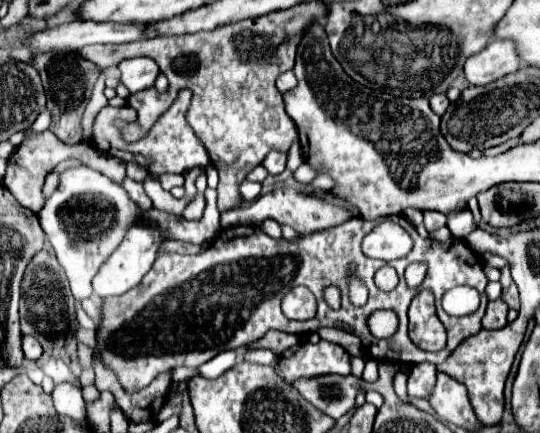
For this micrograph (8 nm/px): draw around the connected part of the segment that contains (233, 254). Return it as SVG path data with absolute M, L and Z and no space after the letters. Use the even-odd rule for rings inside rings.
M396 215L394 221L404 225L404 229L412 235L414 249L404 259L394 261L400 283L390 293L378 291L372 279L374 273L384 265L384 261L368 259L360 249L362 237L370 233L378 221L364 221L360 217L352 217L338 227L314 235L302 235L298 241L272 239L258 227L240 225L222 229L222 233L218 233L212 241L214 245L196 255L160 253L156 263L152 265L152 271L148 271L148 275L142 279L140 287L134 287L122 297L102 299L102 315L96 331L96 357L116 373L126 391L138 391L162 371L174 367L200 367L202 363L210 361L214 355L226 349L246 347L248 343L260 339L268 329L304 335L314 333L320 327L338 327L358 335L364 349L368 349L368 353L374 355L378 361L400 355L400 363L416 365L422 361L432 361L434 365L440 365L452 353L452 349L462 343L462 339L482 329L480 319L488 301L484 295L488 279L482 271L482 261L476 259L476 253L466 245L466 241L454 239L448 243L440 243L434 239L422 239L416 233L414 225L410 225L404 217ZM416 261L424 261L428 265L428 289L434 293L437 315L448 333L448 349L442 349L438 353L422 351L410 341L408 335L406 313L416 295L416 289L406 287L404 269ZM350 263L356 263L354 275L368 287L368 301L364 307L354 307L346 293L346 271ZM332 283L342 289L346 299L346 305L338 311L330 309L322 299L322 289ZM296 285L306 285L318 301L318 311L312 319L290 321L280 311L282 297ZM456 285L478 289L482 303L474 313L452 317L442 309L442 295ZM378 309L390 309L398 317L396 333L386 339L376 339L368 331L368 317Z

